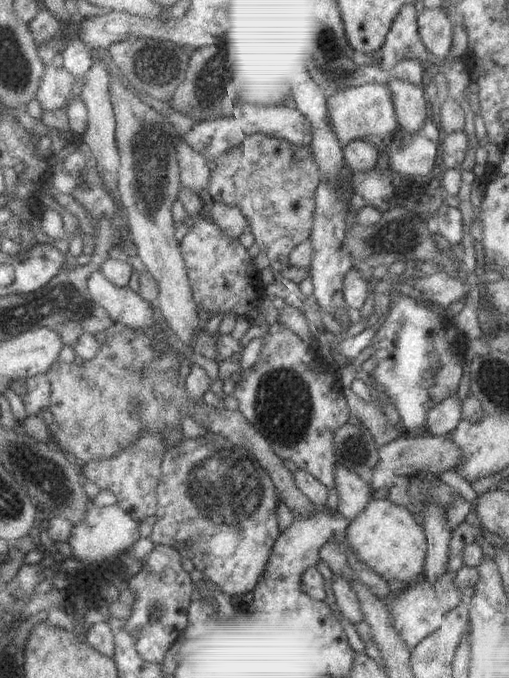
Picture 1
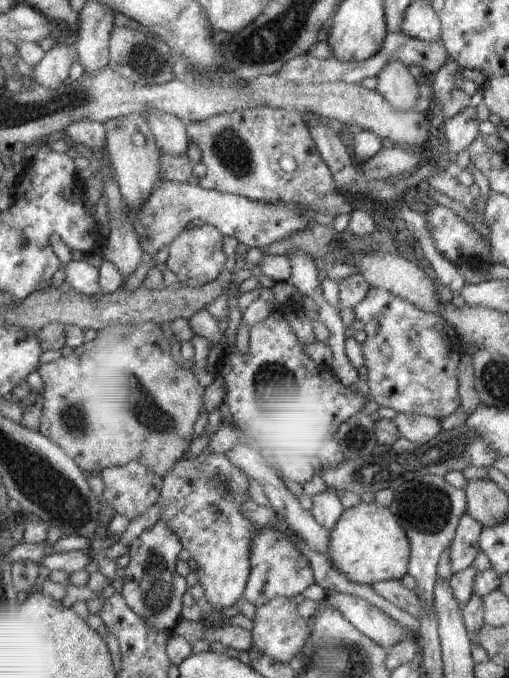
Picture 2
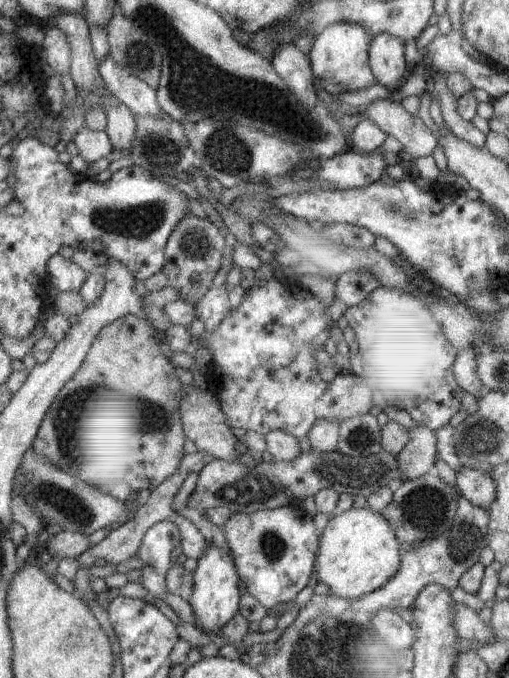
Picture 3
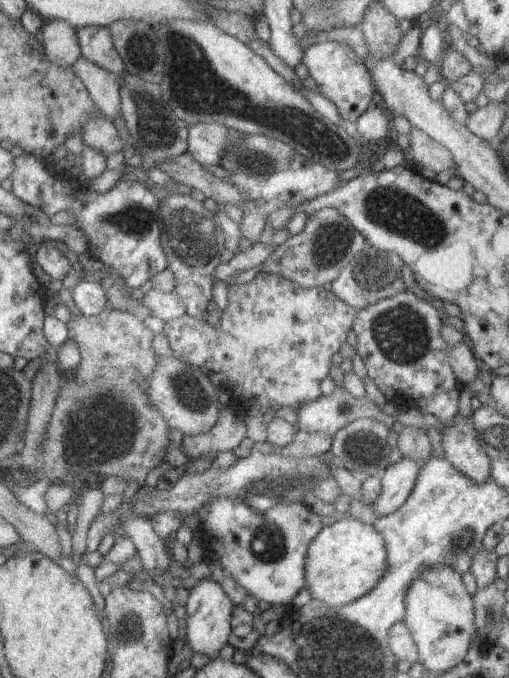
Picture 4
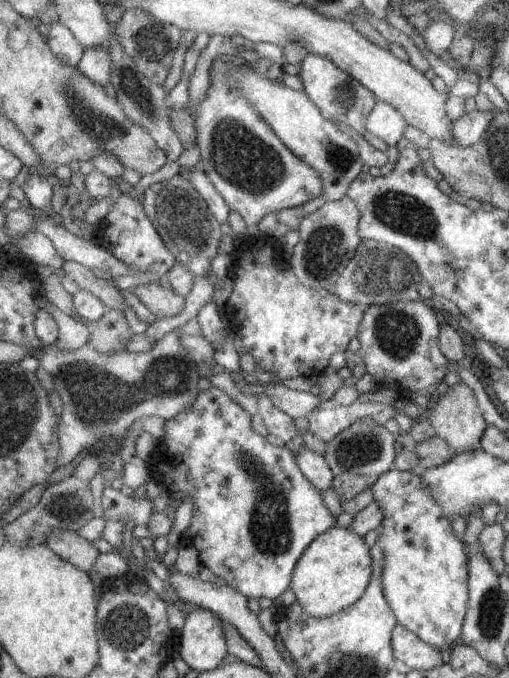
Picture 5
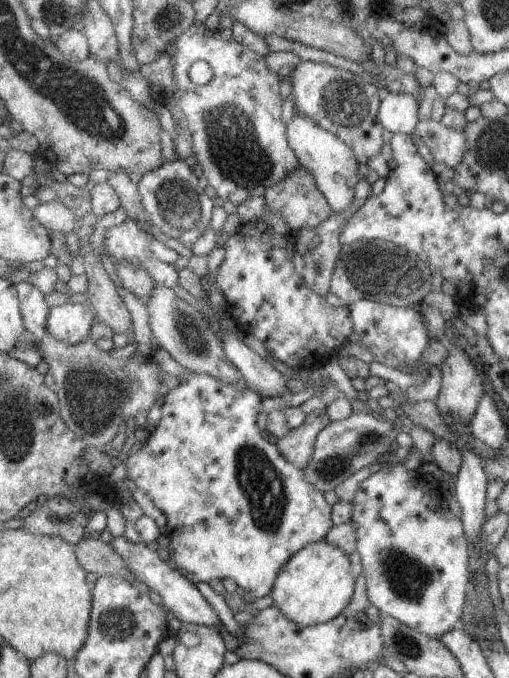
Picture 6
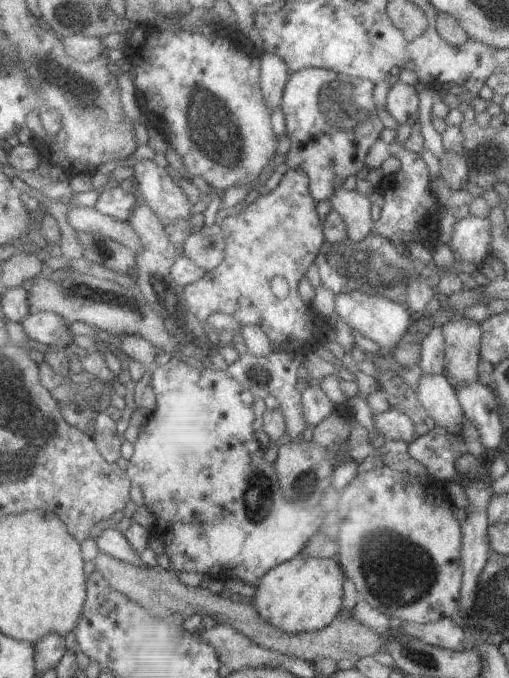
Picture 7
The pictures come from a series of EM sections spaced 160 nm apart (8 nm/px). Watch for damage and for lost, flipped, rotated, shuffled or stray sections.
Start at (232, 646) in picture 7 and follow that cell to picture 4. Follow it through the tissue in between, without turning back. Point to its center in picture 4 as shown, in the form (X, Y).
(342, 655)

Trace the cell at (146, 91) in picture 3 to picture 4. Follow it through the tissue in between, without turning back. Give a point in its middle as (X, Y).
(96, 44)

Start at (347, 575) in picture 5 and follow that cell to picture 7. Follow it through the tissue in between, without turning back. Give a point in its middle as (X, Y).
(303, 595)

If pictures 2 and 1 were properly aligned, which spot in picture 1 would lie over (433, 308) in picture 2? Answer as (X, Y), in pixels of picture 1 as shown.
(431, 303)

